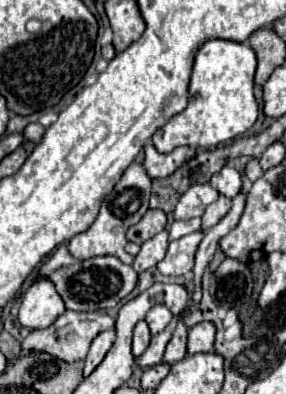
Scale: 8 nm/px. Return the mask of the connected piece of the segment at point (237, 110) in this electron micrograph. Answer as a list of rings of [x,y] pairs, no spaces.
[[[211,39],[195,55],[195,65],[189,85],[189,105],[177,113],[155,135],[157,151],[171,153],[175,147],[215,147],[253,127],[257,121],[259,105],[255,101],[255,67],[257,57],[247,43]]]

